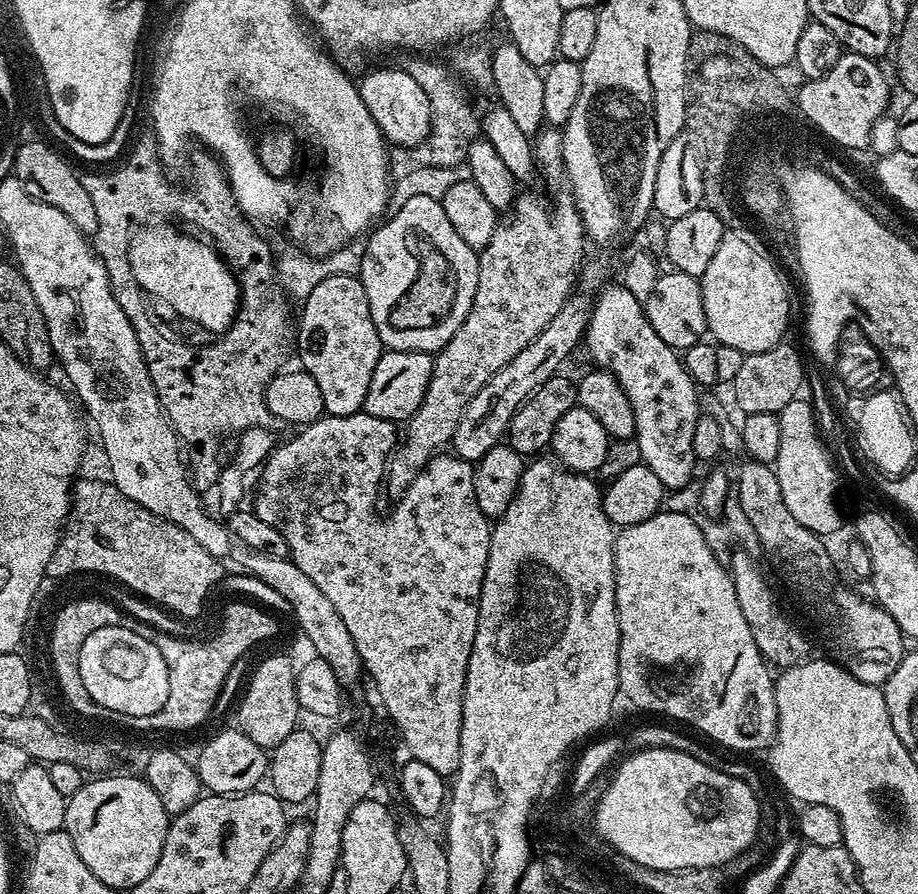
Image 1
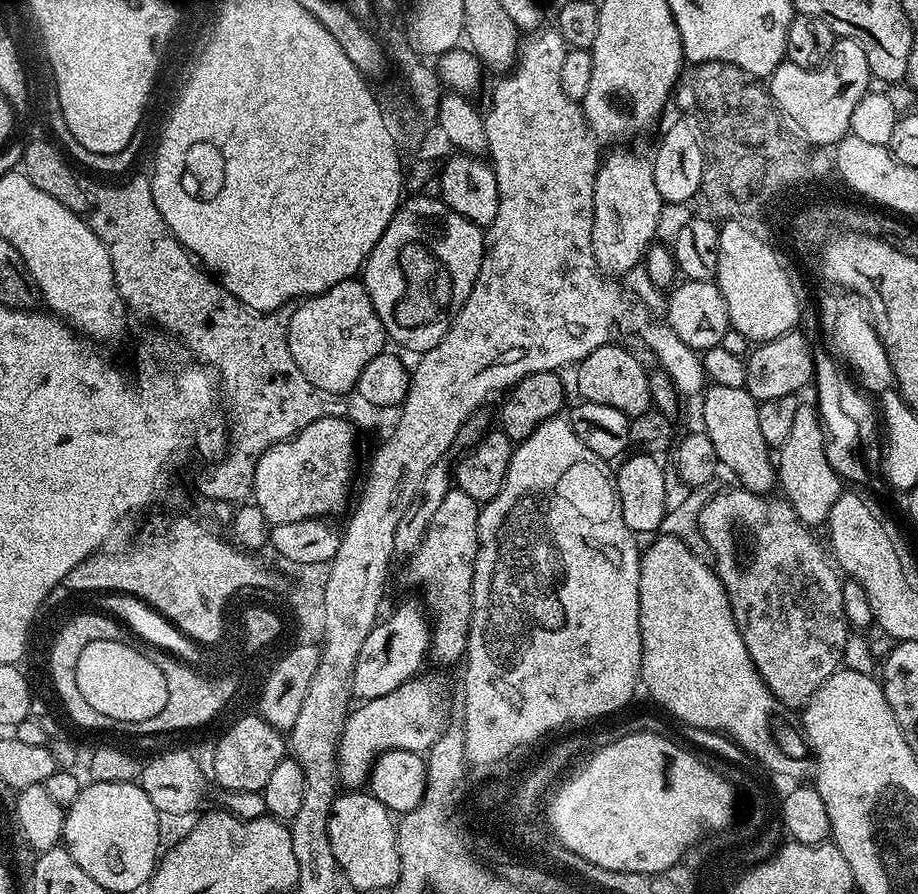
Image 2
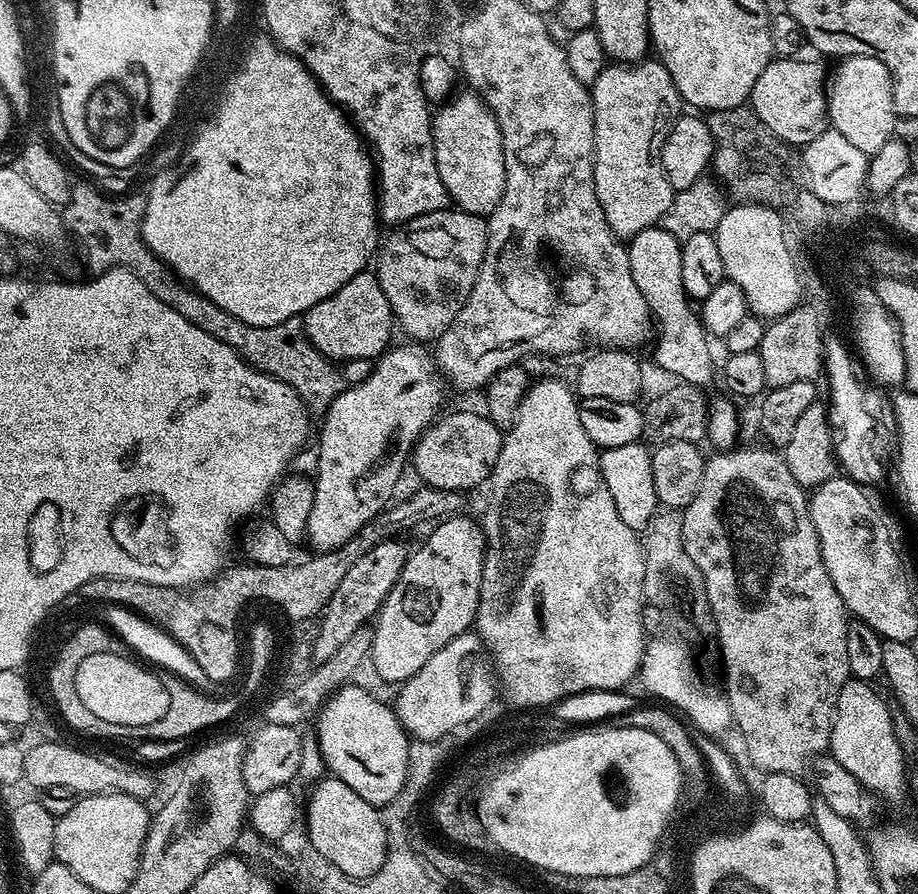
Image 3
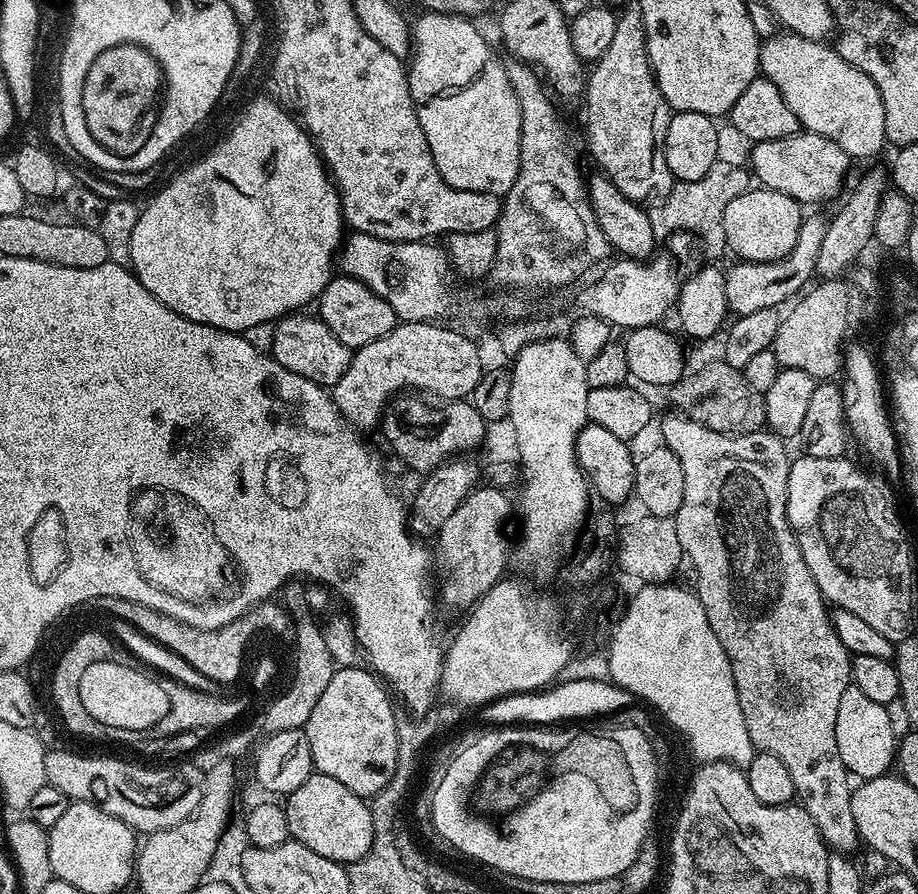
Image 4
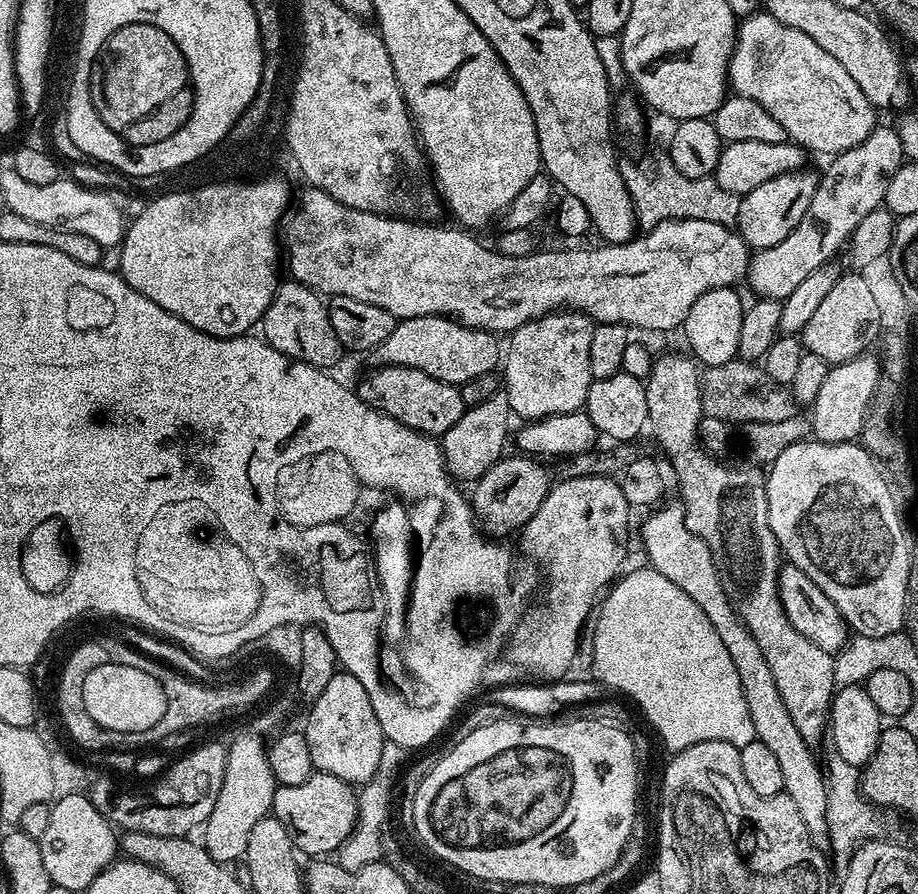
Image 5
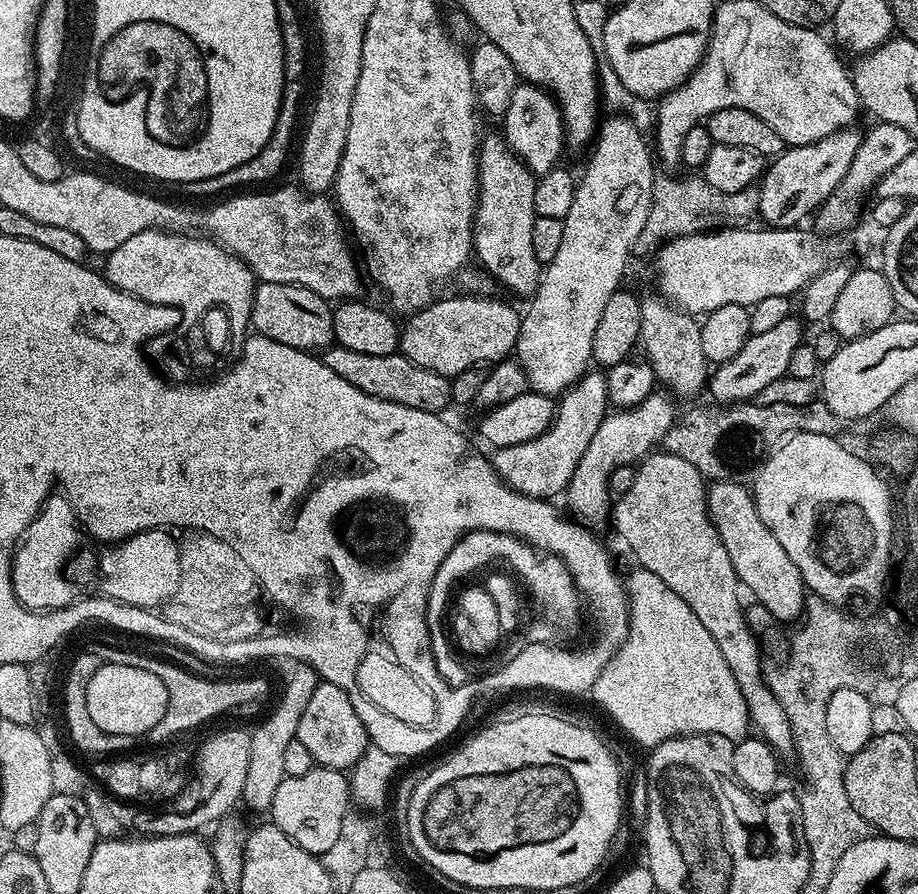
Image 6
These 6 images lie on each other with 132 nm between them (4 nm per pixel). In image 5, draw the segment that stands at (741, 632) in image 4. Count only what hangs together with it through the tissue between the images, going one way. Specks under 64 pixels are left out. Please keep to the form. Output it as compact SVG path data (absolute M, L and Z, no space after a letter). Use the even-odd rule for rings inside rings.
M668 352L665 356L657 355L653 359L652 369L644 385L650 432L656 435L661 450L672 456L672 468L676 471L677 482L680 483L679 499L684 505L684 518L688 521L688 528L694 535L700 536L702 542L706 542L706 546L712 551L712 557L720 571L722 586L734 610L750 630L754 642L758 642L762 654L766 654L770 674L774 674L778 694L782 694L782 702L786 702L786 710L790 710L790 718L794 718L798 734L802 734L807 744L816 746L823 736L825 739L830 728L832 697L838 687L836 657L833 653L814 646L814 642L810 642L806 634L794 630L794 626L790 626L790 618L786 618L780 605L782 553L768 521L768 486L765 473L752 466L731 468L731 463L721 462L716 457L709 456L698 443L698 425L705 415L704 404L700 400L701 379L701 369L691 355Z

